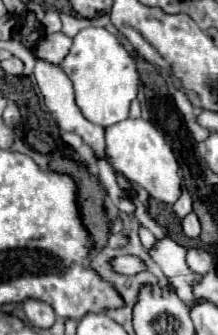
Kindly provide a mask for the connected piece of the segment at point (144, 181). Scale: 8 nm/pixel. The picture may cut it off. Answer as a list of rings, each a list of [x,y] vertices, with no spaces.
[[[128,118],[114,126],[108,126],[106,128],[106,154],[112,166],[130,178],[132,188],[138,192],[136,199],[143,202],[147,211],[150,196],[166,204],[174,204],[180,198],[182,176],[180,176],[178,162],[166,138],[162,136],[162,132],[156,130],[150,122],[142,118],[136,118],[136,120]]]

